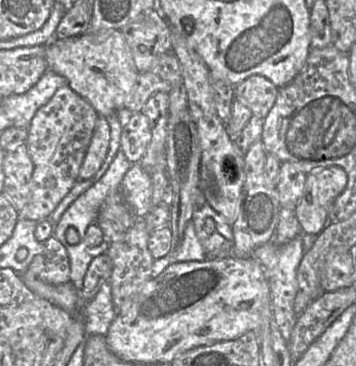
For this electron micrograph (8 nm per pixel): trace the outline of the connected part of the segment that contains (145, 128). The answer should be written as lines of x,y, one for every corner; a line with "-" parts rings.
142,112
125,114
120,150
133,164
140,163
152,139
148,117

